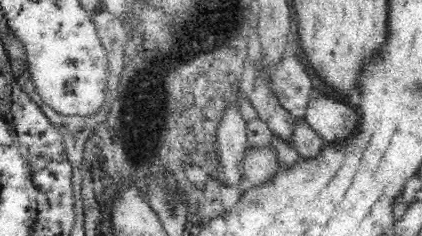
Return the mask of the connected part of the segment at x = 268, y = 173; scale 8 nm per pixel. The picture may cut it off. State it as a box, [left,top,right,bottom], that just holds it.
[241,147,279,186]

